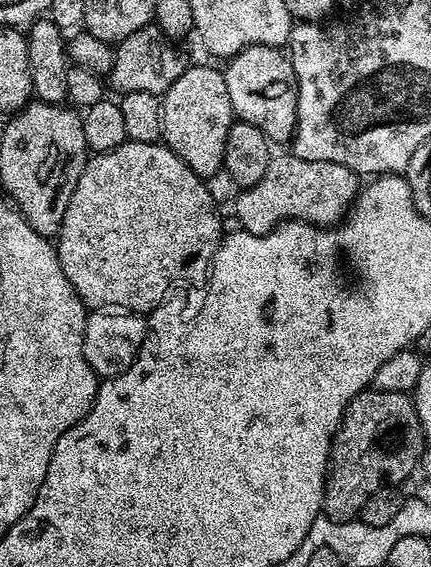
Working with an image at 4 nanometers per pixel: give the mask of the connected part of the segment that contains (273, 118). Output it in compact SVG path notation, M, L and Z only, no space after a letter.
M250 45L227 63L223 73L233 116L241 123L254 125L254 129L262 129L269 144L291 144L298 117L298 85L291 58L279 47Z

